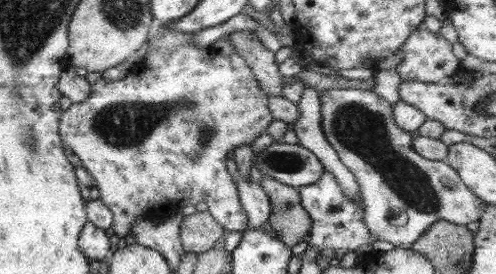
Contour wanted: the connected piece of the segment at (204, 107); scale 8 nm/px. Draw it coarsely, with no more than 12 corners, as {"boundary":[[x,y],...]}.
{"boundary":[[154,24],[144,58],[58,122],[128,238],[204,202],[272,122],[233,50]]}

